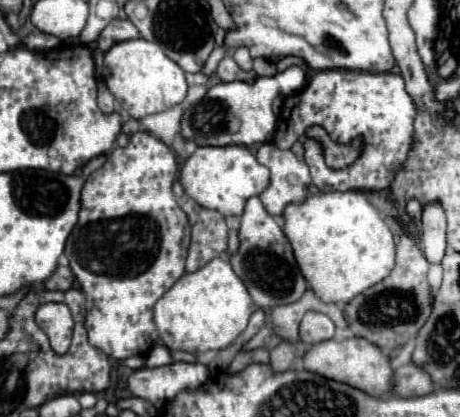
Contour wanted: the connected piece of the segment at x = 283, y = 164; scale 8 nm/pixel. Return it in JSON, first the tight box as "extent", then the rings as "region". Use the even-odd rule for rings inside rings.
{"extent":[257,143,309,217],"region":[[[265,143],[257,149],[257,161],[271,171],[271,185],[259,199],[273,217],[281,217],[289,203],[303,203],[309,197],[309,169],[293,151],[281,151],[273,143]]]}

